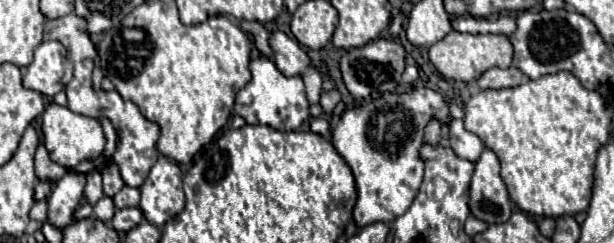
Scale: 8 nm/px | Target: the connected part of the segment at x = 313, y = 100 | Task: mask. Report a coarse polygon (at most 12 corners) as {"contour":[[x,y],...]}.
{"contour":[[311,65],[303,81],[310,105],[319,103],[320,71]]}

